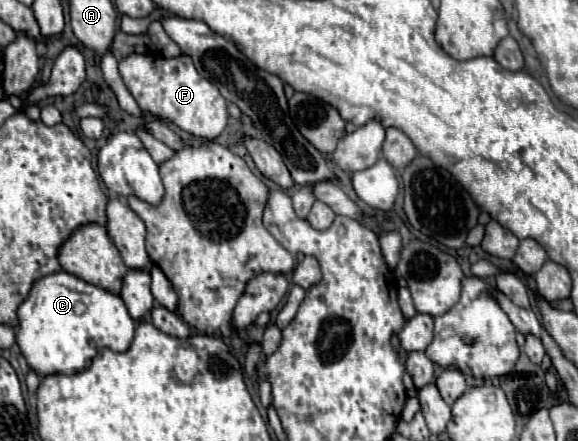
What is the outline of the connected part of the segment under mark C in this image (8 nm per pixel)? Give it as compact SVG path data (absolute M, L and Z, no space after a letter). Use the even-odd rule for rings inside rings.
M57 271L35 281L17 315L17 345L29 367L39 375L51 375L53 371L73 375L83 371L101 347L127 351L135 331L135 321L119 295L85 283L67 271Z

